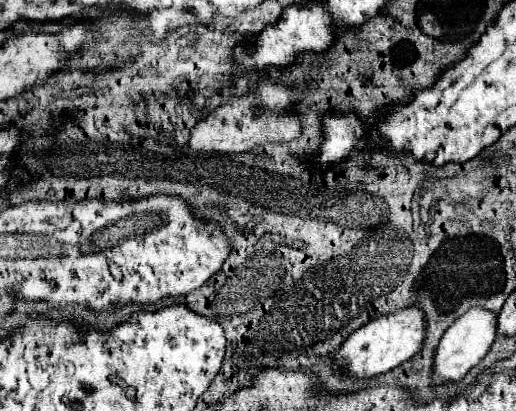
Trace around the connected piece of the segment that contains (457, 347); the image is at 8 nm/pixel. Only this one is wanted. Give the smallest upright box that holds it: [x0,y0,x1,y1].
[432,308,496,382]

